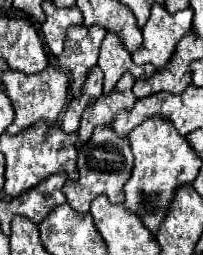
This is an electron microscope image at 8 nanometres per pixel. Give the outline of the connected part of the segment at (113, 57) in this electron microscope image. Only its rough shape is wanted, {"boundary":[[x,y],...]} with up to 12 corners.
{"boundary":[[109,32],[101,42],[97,66],[105,74],[103,94],[111,92],[123,72],[149,78],[151,64],[137,66],[123,42]]}

